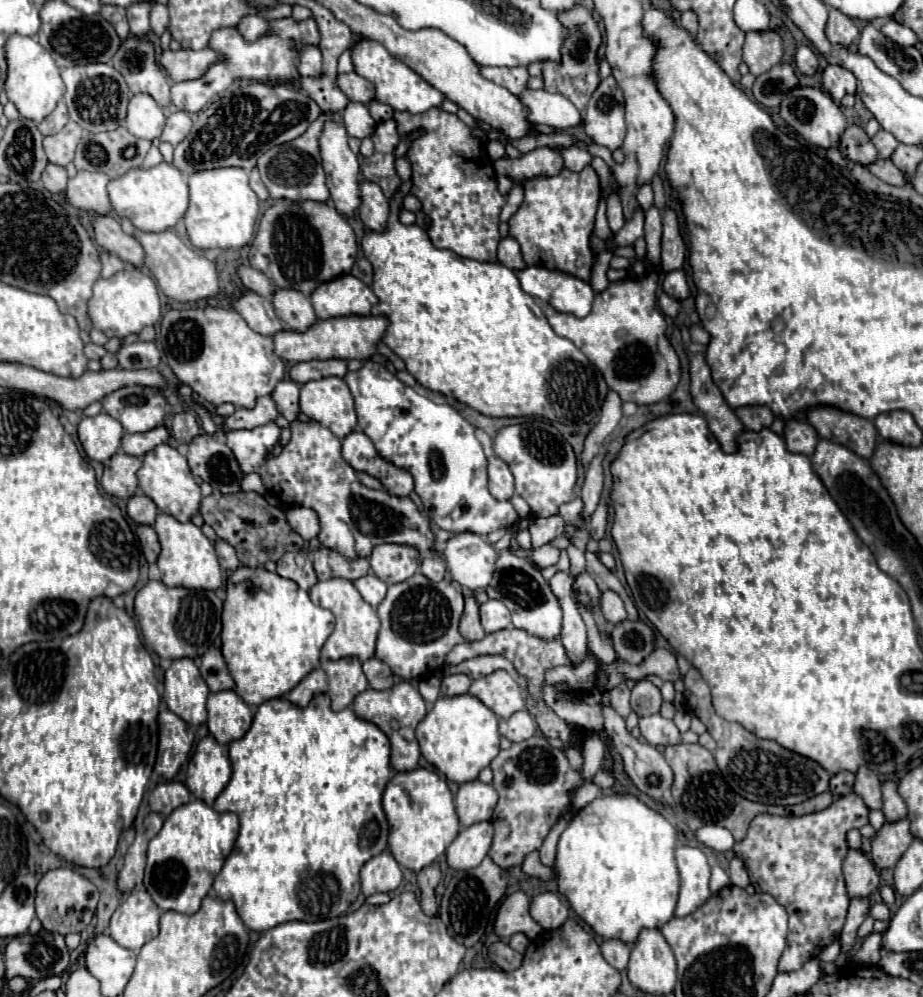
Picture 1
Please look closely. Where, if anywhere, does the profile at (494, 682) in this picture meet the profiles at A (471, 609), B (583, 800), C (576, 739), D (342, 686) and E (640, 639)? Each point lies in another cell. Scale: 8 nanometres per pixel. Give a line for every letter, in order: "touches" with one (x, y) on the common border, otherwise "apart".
A: apart
B: apart
C: touches (525, 697)
D: apart
E: apart

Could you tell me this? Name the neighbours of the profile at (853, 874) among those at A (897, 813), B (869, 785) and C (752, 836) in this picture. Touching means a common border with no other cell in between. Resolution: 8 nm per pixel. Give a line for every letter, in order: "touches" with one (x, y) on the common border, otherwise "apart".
A: apart
B: apart
C: touches (843, 875)

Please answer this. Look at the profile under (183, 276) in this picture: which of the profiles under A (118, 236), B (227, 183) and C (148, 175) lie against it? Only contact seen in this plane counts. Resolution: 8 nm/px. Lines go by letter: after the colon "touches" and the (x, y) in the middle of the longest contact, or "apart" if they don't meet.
A: touches (134, 238)
B: touches (194, 248)
C: touches (139, 228)

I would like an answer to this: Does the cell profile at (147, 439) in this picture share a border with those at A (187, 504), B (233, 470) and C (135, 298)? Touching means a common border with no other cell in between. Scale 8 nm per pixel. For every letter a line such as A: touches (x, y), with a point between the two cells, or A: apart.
A: touches (154, 448)
B: apart
C: apart

